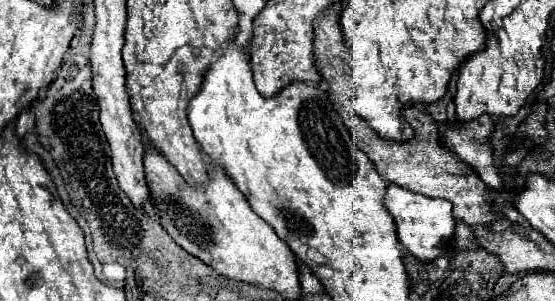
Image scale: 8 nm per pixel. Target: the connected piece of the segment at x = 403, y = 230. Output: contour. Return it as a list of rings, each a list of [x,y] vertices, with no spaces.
[[[388,184],[384,206],[392,214],[398,230],[398,240],[404,244],[404,248],[414,254],[422,262],[436,260],[442,254],[442,244],[454,234],[454,216],[452,216],[452,204],[440,198],[428,198],[422,194],[414,194],[406,188],[398,188],[396,184]]]

